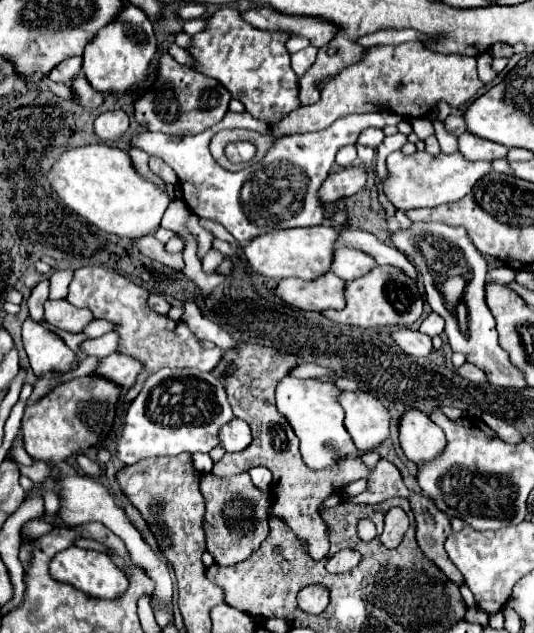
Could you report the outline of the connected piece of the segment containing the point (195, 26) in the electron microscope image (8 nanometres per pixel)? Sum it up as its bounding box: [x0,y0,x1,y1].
[183,18,207,36]

